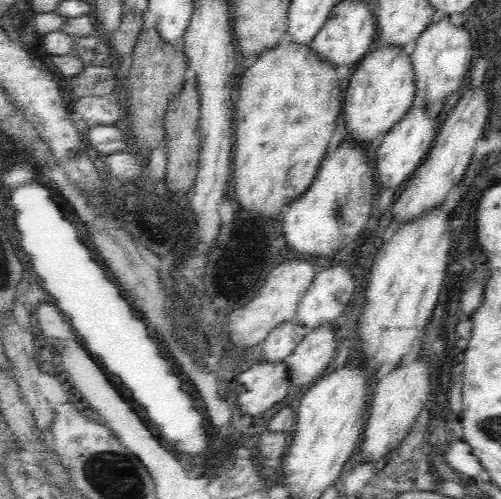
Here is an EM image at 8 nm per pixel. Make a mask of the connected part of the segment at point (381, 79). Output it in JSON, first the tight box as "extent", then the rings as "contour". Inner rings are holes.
{"extent":[344,47,415,145],"contour":[[[378,47],[358,63],[344,91],[344,127],[351,141],[360,145],[370,145],[376,139],[390,133],[412,107],[415,99],[415,81],[411,66],[411,55],[390,47]]]}

